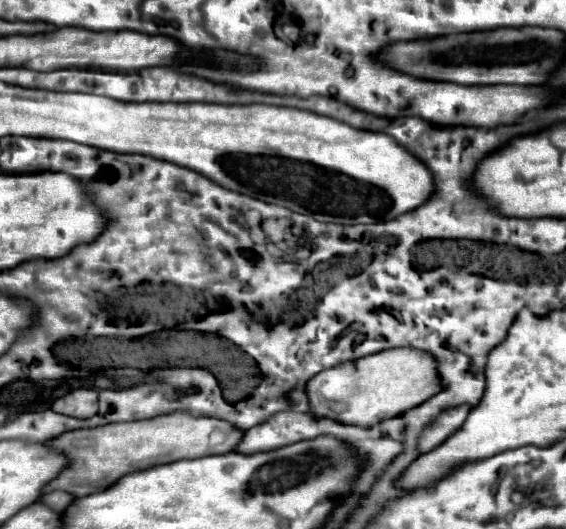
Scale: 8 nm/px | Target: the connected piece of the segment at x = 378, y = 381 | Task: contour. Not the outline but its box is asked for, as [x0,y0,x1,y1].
[305,347,441,425]

